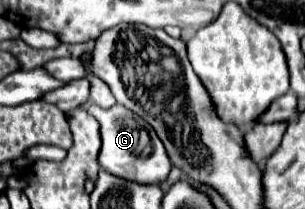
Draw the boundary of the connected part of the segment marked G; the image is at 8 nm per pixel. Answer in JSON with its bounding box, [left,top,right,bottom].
[97,105,171,183]

